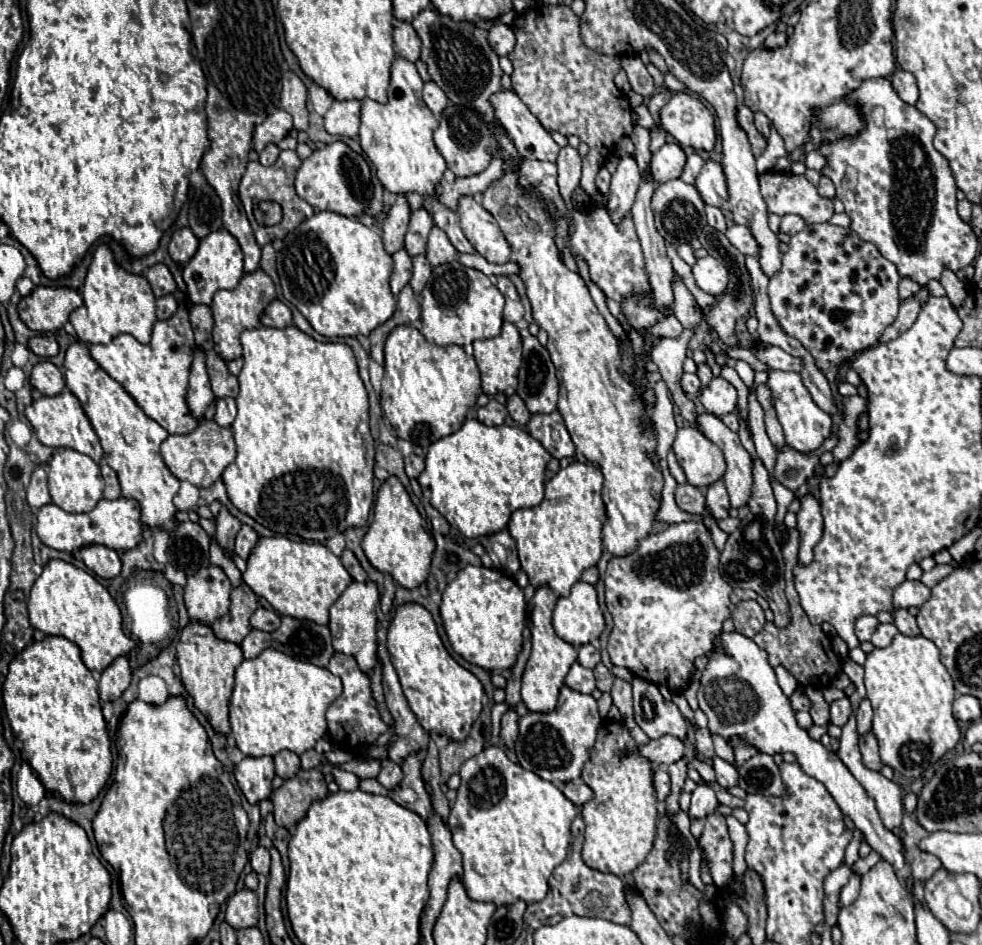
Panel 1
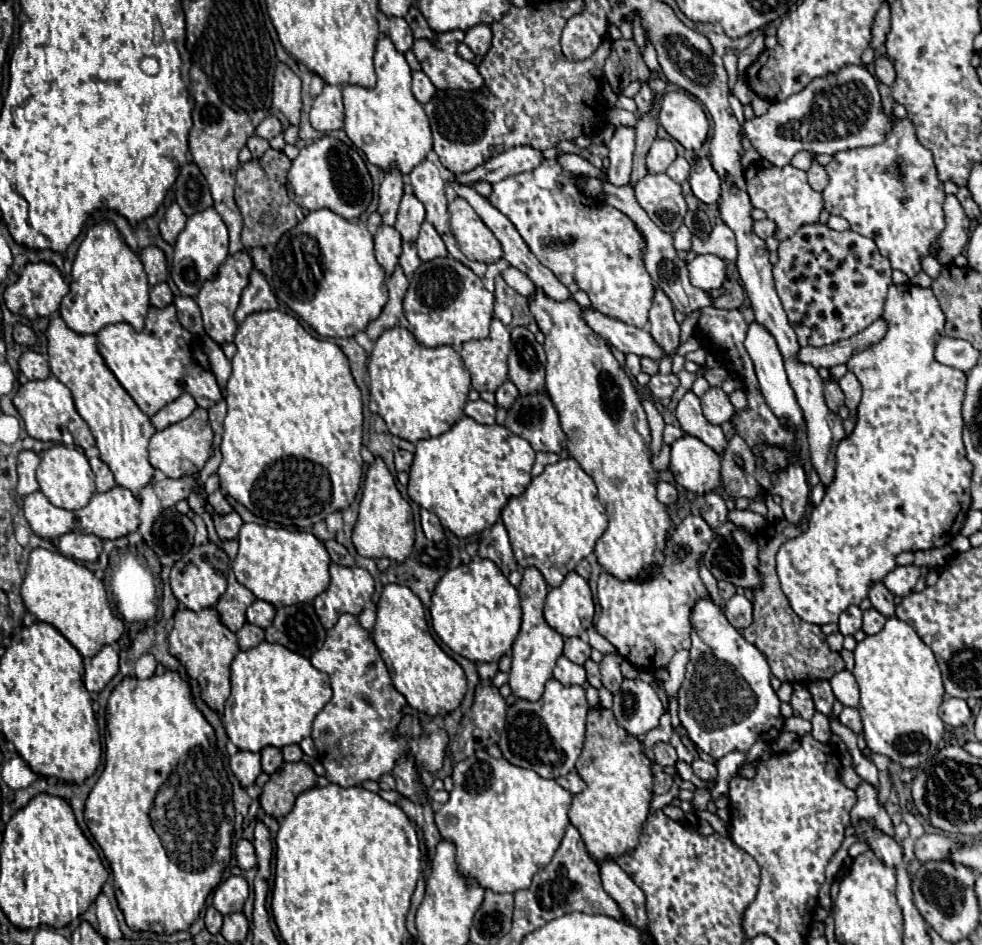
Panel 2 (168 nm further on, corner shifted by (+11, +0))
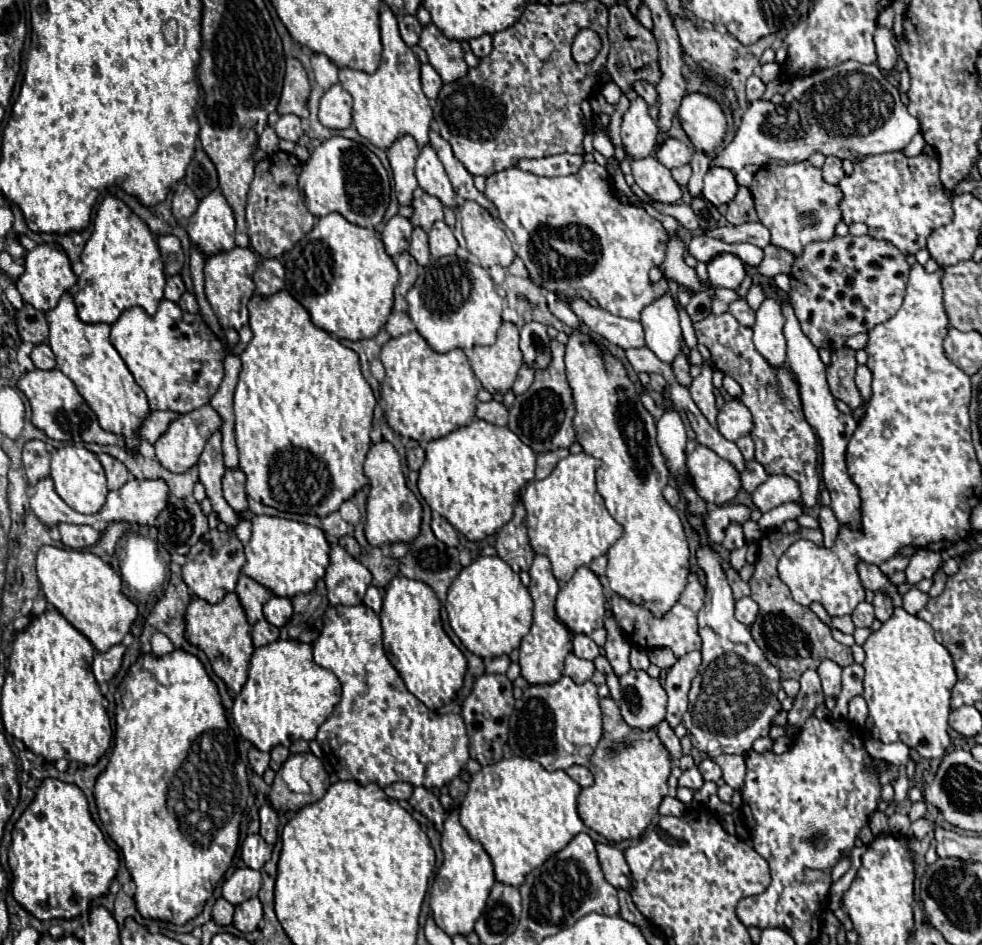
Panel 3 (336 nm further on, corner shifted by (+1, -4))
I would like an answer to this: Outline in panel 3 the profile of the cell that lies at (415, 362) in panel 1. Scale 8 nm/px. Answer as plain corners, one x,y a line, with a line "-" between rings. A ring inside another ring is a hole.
412,331
390,339
382,347
380,361
386,369
382,383
384,415
398,435
428,443
474,421
476,393
482,385
462,349
436,353
418,331

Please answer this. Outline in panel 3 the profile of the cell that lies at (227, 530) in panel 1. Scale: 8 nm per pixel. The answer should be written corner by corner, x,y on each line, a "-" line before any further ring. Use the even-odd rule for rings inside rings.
240,467
234,469
226,469
224,477
222,477
222,489
224,489
224,499
228,501
228,505
236,511
246,511
248,509
248,501
246,501
246,475
242,475

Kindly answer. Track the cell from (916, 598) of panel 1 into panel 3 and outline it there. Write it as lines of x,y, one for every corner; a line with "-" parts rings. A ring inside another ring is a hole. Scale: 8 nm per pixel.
918,549
906,567
906,581
908,583
918,583
922,579
930,579
936,569
940,567
940,553
930,551
930,549

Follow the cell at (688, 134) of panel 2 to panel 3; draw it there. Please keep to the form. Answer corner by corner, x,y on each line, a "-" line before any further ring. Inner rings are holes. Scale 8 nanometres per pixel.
688,93
682,99
678,117
694,149
714,157
716,149
722,145
724,135
728,131
726,115
720,103
710,95

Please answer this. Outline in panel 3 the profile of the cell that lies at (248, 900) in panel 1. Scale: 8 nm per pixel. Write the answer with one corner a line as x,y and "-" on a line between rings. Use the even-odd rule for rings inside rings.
250,867
236,869
224,883
222,883
222,897
230,901
232,905
240,905
242,901
256,897
262,885
260,871
254,871

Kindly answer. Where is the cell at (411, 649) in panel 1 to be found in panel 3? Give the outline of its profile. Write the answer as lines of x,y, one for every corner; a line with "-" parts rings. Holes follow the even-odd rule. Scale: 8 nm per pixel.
394,577
386,585
380,611
384,643
388,643
388,659
400,673
408,691
414,693
428,709
438,709
460,691
466,673
466,657
450,641
440,619
440,601
432,587
406,577

